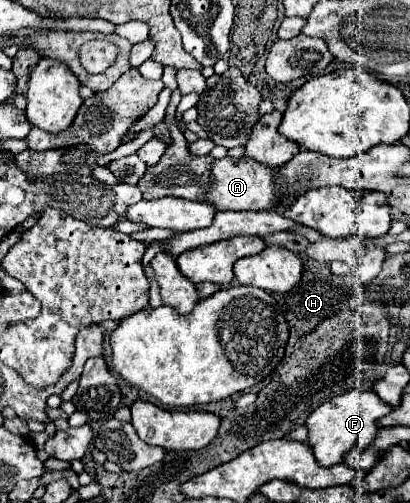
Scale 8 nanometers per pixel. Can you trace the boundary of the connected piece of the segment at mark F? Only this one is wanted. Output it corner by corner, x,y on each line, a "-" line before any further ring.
353,389
349,393
343,393
339,397
333,397
331,401
325,401
319,405
307,419
305,427
309,431
309,447
313,449
315,461
321,467
331,467
343,461
343,457
355,447
369,447
371,441
377,435
377,421
387,415
391,407
381,401
373,391
367,389

